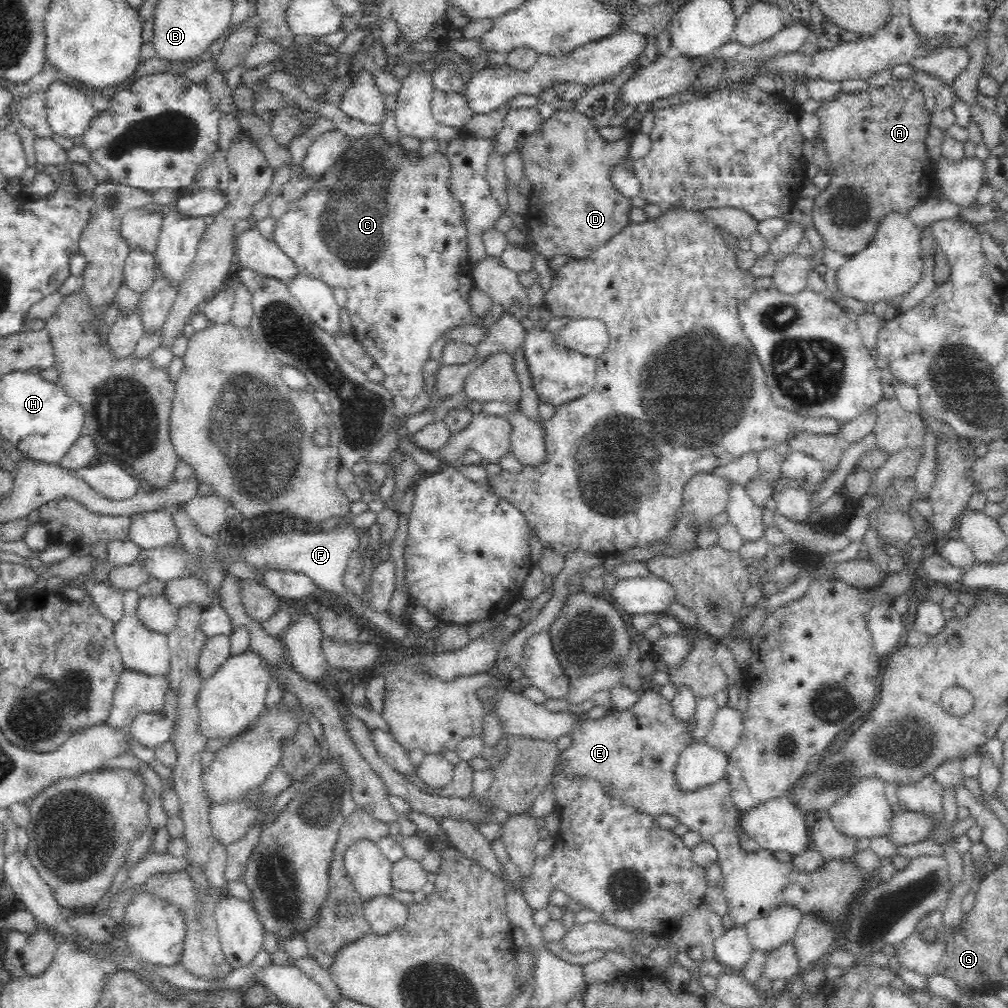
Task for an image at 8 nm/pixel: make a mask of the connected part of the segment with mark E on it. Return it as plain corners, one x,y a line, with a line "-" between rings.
517,686
508,687
501,692
497,708
499,708
502,730
509,736
524,738
559,738
566,734
571,736
572,744
556,756
552,774
564,775
570,779
594,779
611,802
618,801
624,807
630,807
634,811
651,817
670,814
680,824
684,824
688,830
698,831
702,840
712,844
717,850
717,863
725,878
724,890
729,916
734,927
744,927
748,921
765,917
777,908
792,907
798,910
802,918
818,919
822,926
830,927
835,941
840,938
840,932
845,934
853,908
861,903
866,892
878,881
875,872
868,873
859,868
860,859
857,855
824,860
816,869
806,873
795,869
790,861
778,860
773,852
766,849
759,848
754,852
744,852
737,841
739,835
738,810
731,797
732,785
727,775
717,780
713,787
702,788
694,792
682,792
674,786
674,771
672,770
674,770
674,764
678,762
679,753
690,744
686,734
692,720
686,724
674,721
674,717
670,715
670,703
656,688
648,687
640,692
640,695
638,702
628,710
614,711
600,719
586,719
583,722
577,722
576,716
569,712
555,713
547,710
544,705
536,704
533,700
526,698

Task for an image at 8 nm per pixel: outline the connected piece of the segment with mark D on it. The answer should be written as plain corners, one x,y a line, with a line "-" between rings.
558,109
540,129
525,140
519,152
525,178
532,183
529,209
524,215
529,231
526,242
532,242
535,250
546,259
556,254
572,257
590,256
594,249
601,247
611,236
629,225
626,210
631,207
629,199
624,198
608,181
612,166
623,164
629,157
630,142
623,136
620,140
607,143
602,140
591,120
577,109

